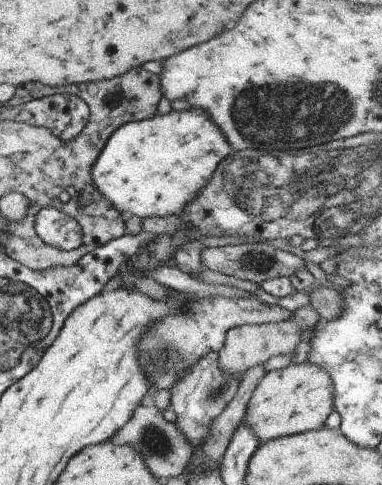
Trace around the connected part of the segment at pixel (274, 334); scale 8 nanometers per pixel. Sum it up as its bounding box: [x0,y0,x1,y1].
[218,303,321,376]

